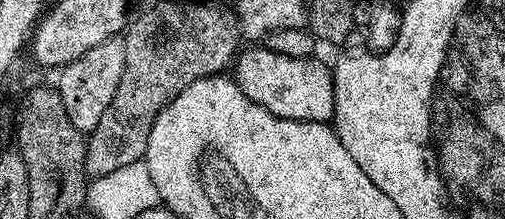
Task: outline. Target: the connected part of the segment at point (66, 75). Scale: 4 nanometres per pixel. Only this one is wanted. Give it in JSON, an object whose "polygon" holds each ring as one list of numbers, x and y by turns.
{"polygon":[[118,35,109,37,100,43,100,47,92,47,92,51,84,51,80,59,61,66,56,88,64,103,64,111,68,111,68,119,72,119,72,127,76,127,76,131,88,135,100,123,104,111,108,111,108,103,112,103,112,95,116,95,116,87,120,87,123,71,124,43]]}

